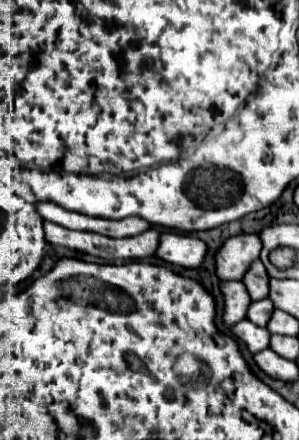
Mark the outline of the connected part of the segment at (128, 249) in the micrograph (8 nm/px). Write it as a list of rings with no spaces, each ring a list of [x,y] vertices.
[[[45,222],[43,228],[45,228],[47,242],[67,246],[79,252],[87,252],[109,262],[153,256],[155,250],[159,248],[159,236],[161,236],[159,230],[155,228],[149,228],[143,234],[129,236],[129,238],[109,238],[95,232],[69,230],[53,222]]]

